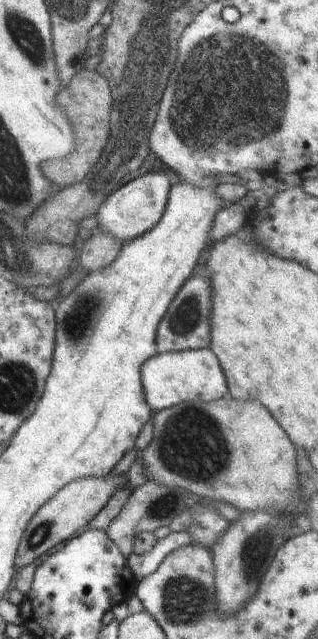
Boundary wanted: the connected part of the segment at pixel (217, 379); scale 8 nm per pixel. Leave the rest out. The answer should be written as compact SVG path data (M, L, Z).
M210 349L159 353L141 366L141 383L145 391L145 403L151 412L171 409L185 401L215 402L228 396L228 384L219 359Z

